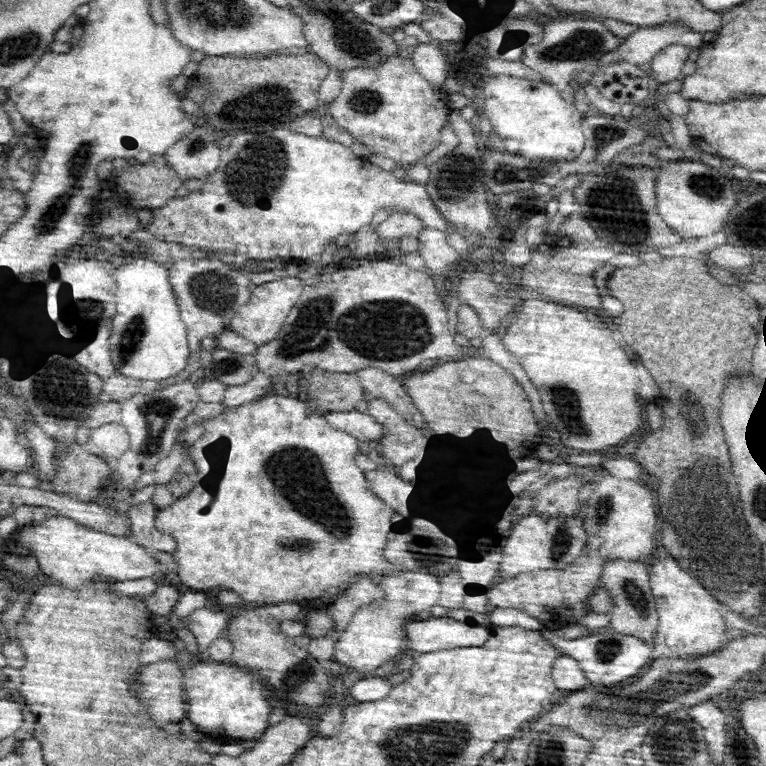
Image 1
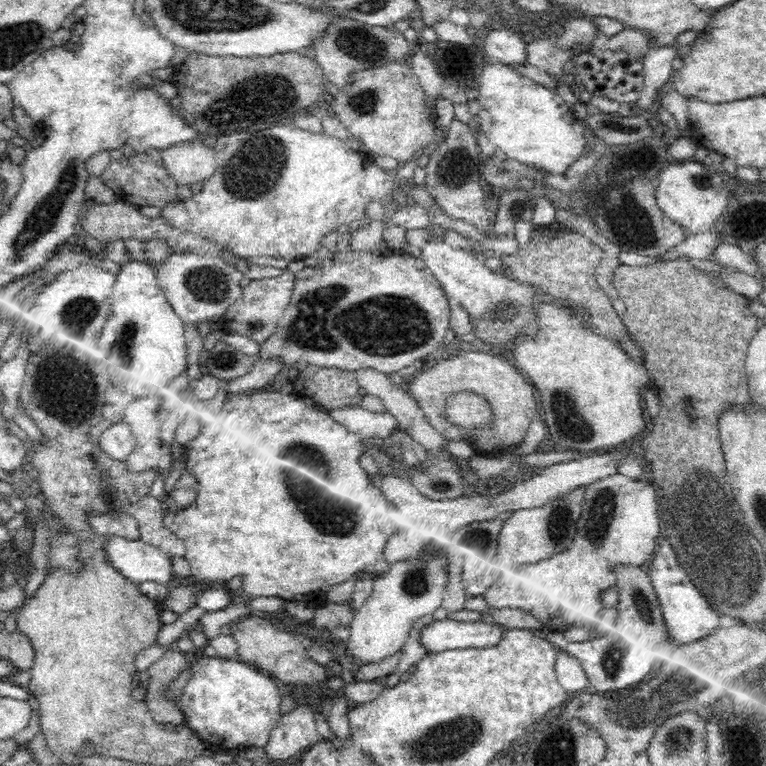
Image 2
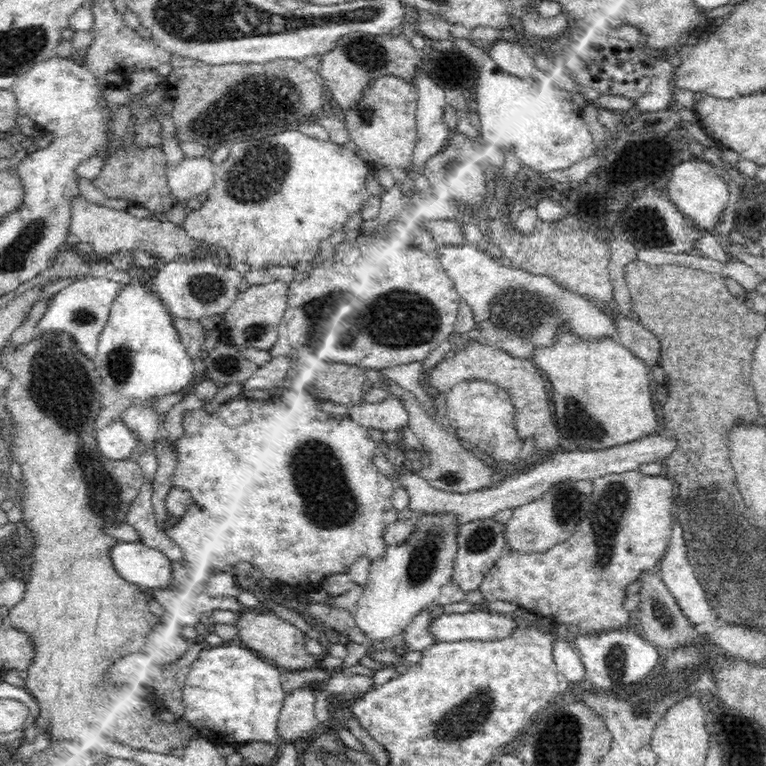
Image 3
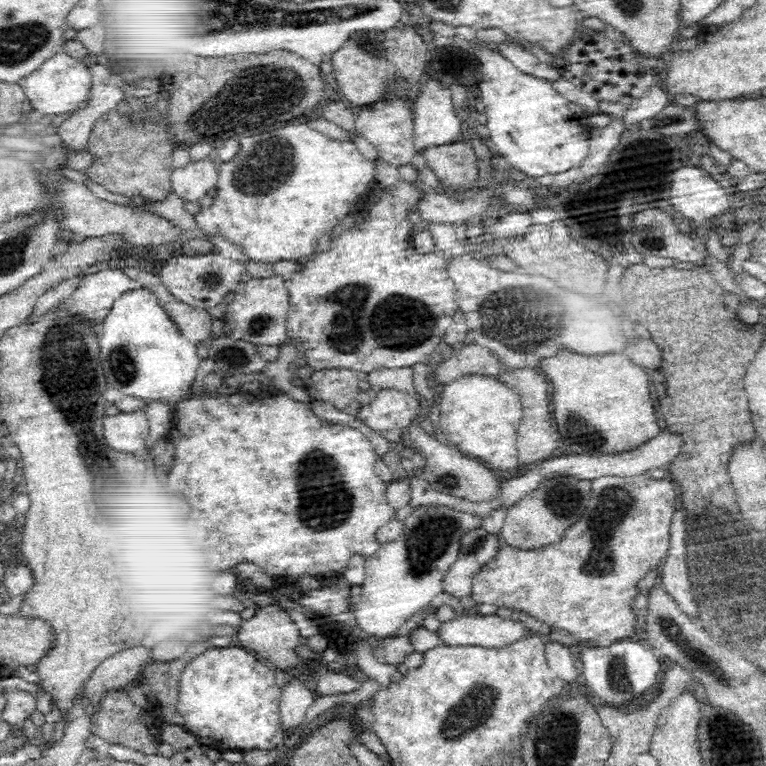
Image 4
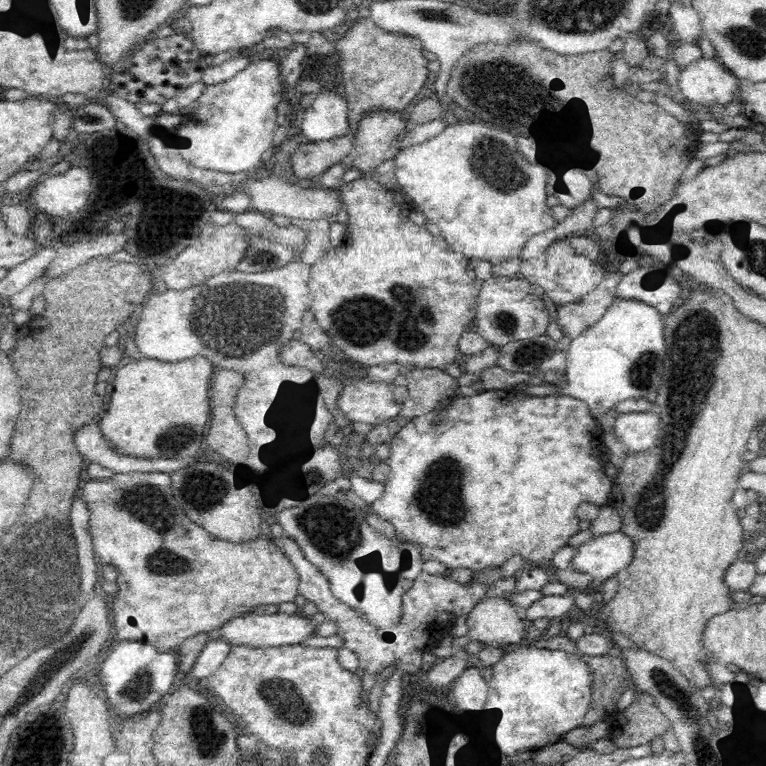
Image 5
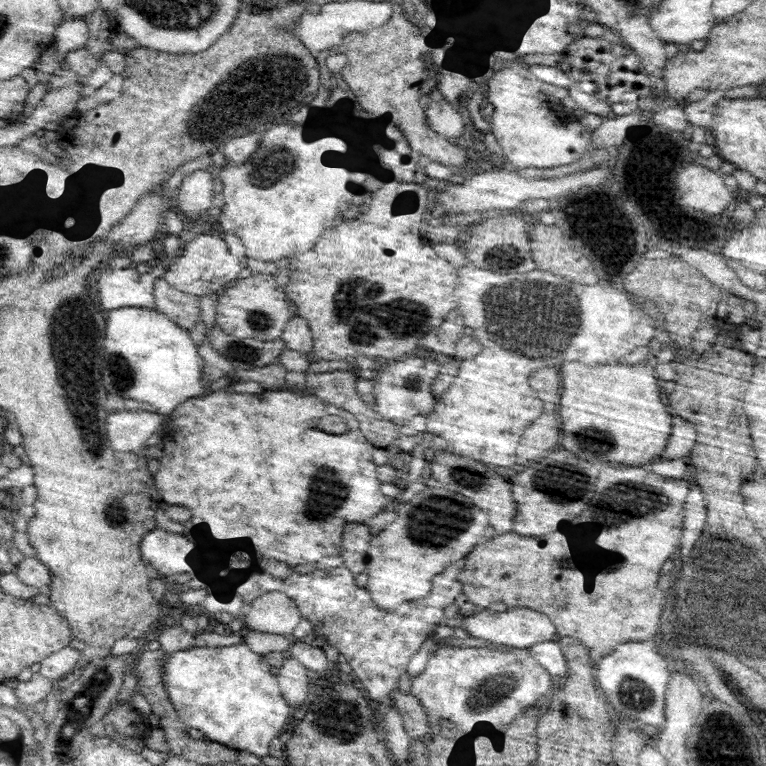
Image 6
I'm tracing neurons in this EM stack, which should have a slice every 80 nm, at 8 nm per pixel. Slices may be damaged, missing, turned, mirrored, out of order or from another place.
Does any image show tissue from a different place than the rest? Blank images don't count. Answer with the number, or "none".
none

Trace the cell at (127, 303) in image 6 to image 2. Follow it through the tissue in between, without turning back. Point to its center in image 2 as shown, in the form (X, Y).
(75, 309)

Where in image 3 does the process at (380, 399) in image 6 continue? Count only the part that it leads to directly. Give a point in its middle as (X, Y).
(393, 415)

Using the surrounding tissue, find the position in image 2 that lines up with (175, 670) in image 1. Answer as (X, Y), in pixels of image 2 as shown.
(179, 672)

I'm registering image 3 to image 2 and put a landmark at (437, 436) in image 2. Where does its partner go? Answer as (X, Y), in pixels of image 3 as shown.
(445, 433)

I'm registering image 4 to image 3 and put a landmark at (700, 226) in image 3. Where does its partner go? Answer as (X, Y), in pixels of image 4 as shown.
(696, 231)

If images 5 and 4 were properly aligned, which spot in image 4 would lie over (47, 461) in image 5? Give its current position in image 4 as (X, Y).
(718, 461)

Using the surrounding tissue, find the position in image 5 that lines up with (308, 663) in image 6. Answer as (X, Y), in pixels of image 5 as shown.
(457, 663)

